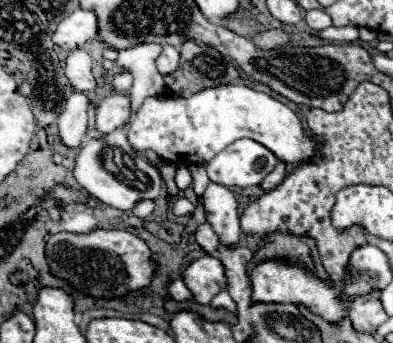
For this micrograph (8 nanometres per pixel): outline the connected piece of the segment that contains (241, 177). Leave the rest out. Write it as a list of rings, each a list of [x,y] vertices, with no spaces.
[[[242,138],[206,164],[208,178],[222,186],[258,186],[278,164],[276,156],[262,144]]]

